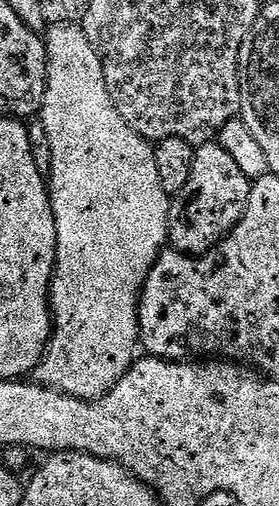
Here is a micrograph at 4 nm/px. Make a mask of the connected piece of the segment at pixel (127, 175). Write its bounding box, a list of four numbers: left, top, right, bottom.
[35,23,171,400]

